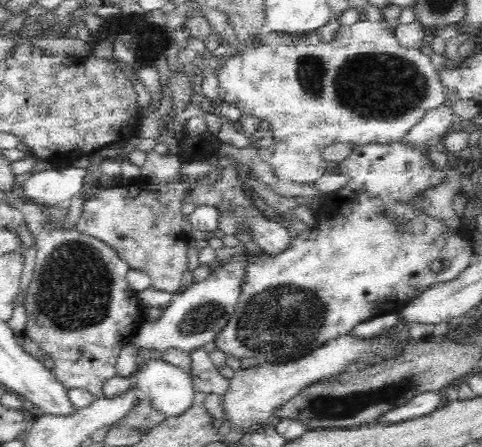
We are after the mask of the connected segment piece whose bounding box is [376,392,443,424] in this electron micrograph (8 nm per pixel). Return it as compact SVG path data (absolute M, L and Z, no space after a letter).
M430 392L425 395L414 396L407 404L398 406L392 412L388 412L376 423L396 424L411 419L421 418L423 413L432 413L443 405L443 395L437 392Z

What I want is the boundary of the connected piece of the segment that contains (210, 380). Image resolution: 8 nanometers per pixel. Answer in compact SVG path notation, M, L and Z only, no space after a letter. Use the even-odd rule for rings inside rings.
M196 348L190 353L192 359L191 380L194 391L203 393L226 394L230 382L219 372L204 348Z

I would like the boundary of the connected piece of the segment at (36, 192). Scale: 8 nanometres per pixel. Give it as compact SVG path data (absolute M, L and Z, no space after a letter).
M74 167L54 168L32 173L22 186L22 193L44 205L68 203L72 196L82 192L84 180L89 177L88 169Z

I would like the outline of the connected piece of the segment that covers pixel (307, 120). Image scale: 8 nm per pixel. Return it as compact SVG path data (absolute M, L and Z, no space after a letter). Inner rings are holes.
M358 21L352 26L341 25L340 30L336 32L336 38L332 42L320 44L259 44L248 46L239 50L239 53L226 61L222 67L216 70L216 78L218 78L218 96L221 102L226 101L228 104L236 105L236 108L242 110L245 117L254 116L257 120L264 119L269 122L269 130L273 138L273 144L266 149L257 150L262 160L272 165L274 174L282 180L290 180L290 182L298 182L298 184L314 185L314 182L320 178L325 172L326 162L322 160L322 150L334 143L348 143L354 146L364 144L392 144L402 141L406 132L413 126L416 126L420 119L430 109L438 108L440 105L448 103L447 95L443 84L440 82L436 68L432 65L430 57L425 55L421 49L404 48L393 34L384 24L372 21Z

